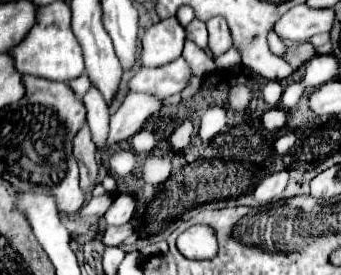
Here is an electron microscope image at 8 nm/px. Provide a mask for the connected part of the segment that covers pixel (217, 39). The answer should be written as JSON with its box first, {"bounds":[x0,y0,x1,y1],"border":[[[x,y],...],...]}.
{"bounds":[207,16,231,56],"border":[[[219,16],[207,20],[207,30],[209,30],[209,50],[219,56],[231,48],[231,34],[227,28],[227,22]]]}

